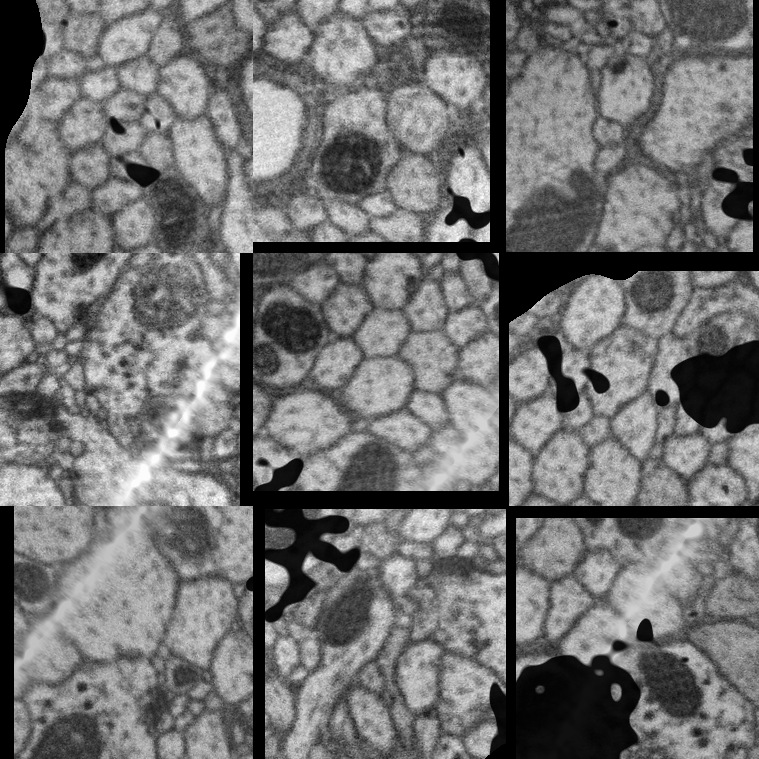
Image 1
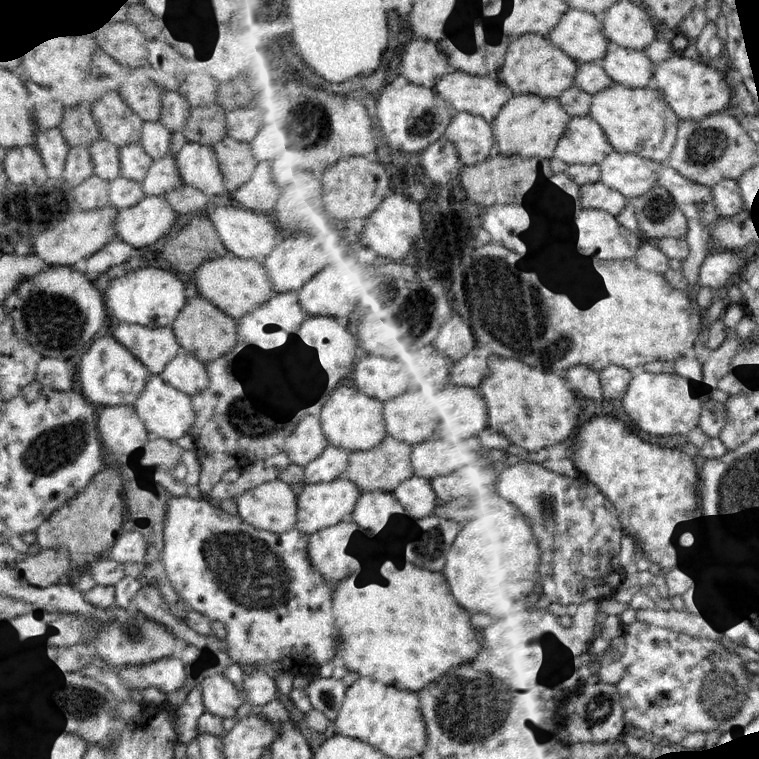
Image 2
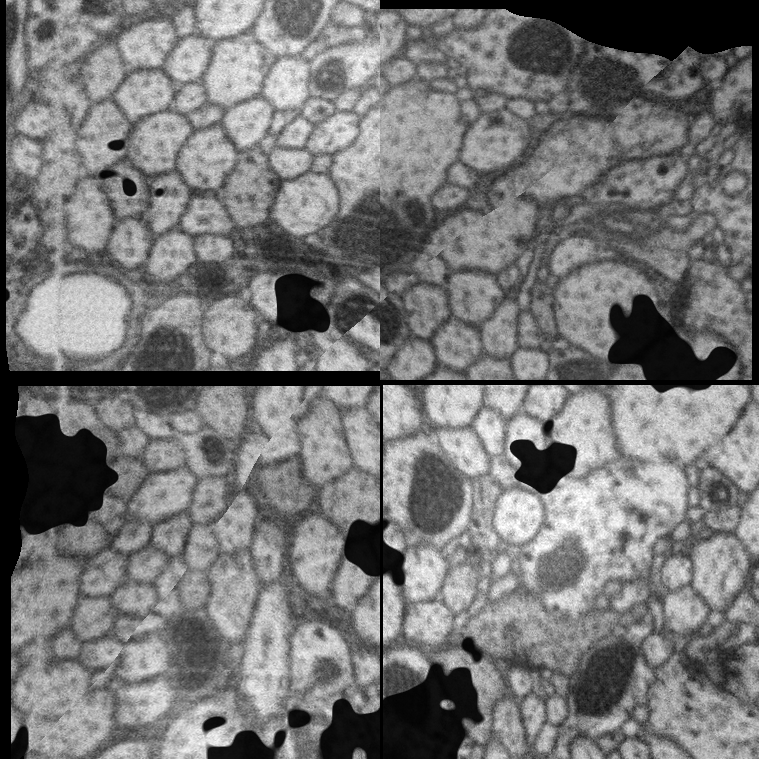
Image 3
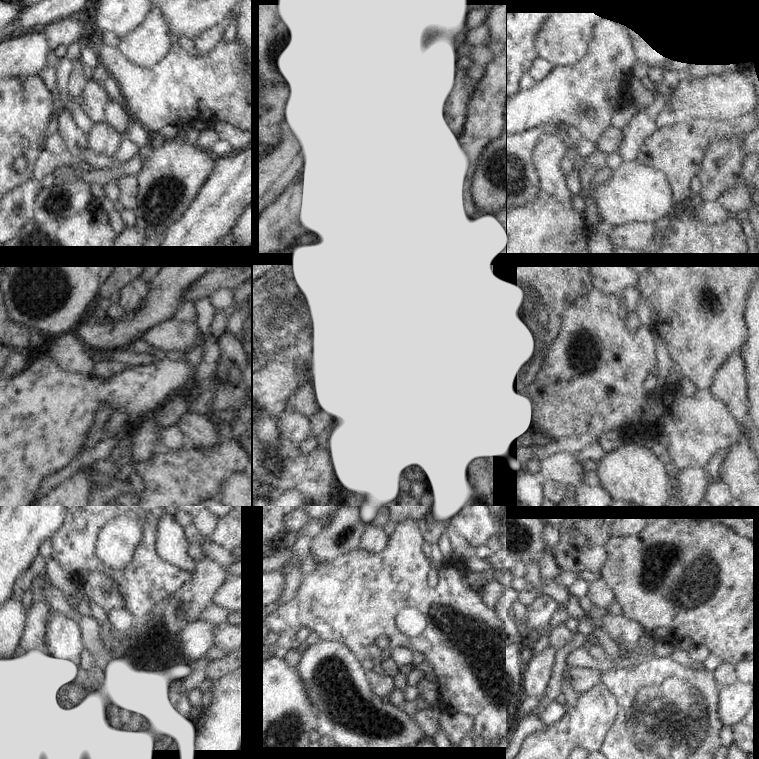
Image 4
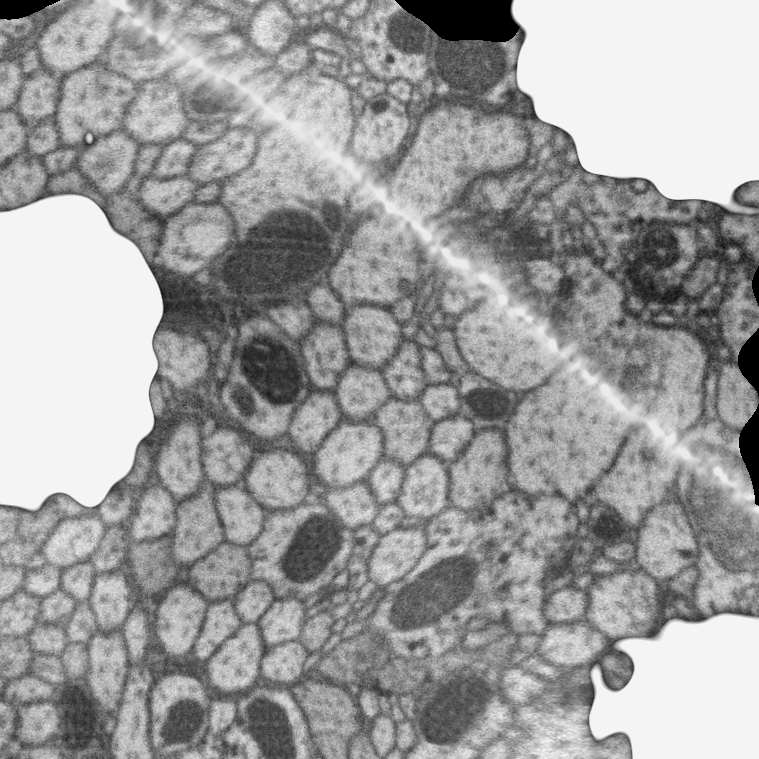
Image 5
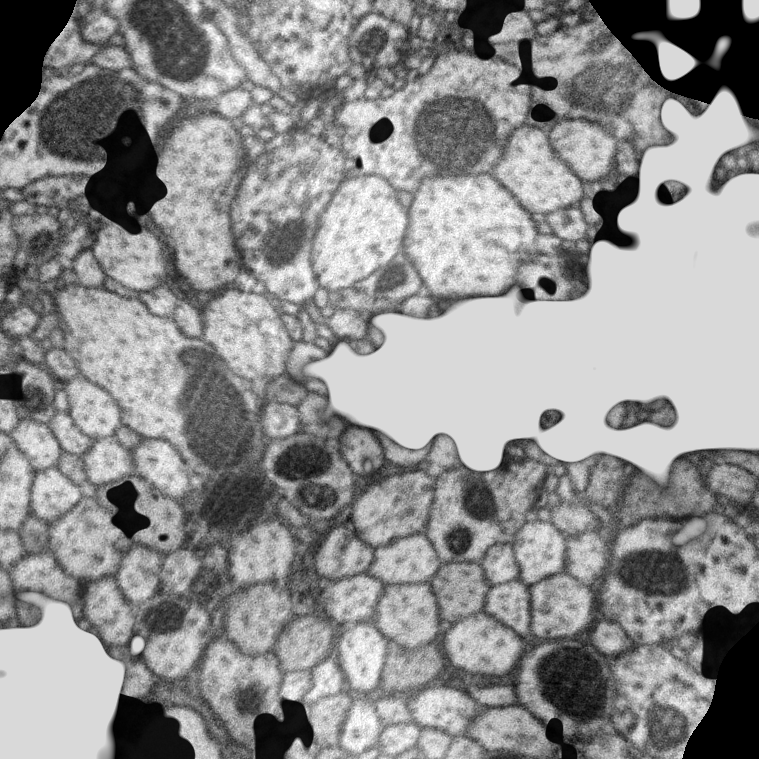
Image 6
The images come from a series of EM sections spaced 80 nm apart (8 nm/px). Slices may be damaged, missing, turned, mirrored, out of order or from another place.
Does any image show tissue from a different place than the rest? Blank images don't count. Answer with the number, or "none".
4

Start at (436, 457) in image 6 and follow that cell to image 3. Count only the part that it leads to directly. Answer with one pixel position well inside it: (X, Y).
(464, 447)

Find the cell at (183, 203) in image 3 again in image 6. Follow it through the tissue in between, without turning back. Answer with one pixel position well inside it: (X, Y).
(104, 603)

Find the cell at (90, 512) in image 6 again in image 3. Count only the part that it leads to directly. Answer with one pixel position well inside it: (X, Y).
(209, 158)

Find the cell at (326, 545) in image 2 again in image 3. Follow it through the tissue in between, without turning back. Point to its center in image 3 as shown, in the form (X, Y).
(582, 439)

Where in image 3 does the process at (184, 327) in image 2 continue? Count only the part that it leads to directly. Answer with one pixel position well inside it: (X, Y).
(356, 506)

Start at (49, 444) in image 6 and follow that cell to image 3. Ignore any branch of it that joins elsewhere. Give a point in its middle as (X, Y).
(287, 89)

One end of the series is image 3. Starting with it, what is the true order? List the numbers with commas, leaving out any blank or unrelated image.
3, 5, 1, 2, 6

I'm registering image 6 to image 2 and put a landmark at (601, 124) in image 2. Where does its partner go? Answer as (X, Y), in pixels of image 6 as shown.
(24, 493)

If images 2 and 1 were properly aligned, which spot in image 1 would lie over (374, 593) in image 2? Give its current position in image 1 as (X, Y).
(83, 623)

